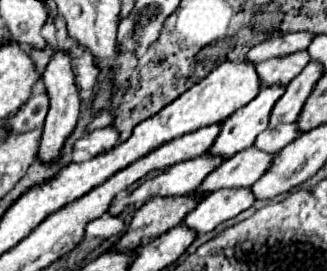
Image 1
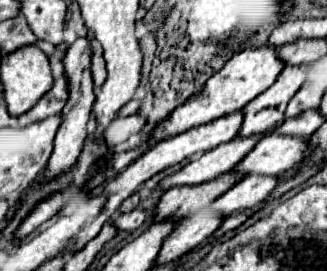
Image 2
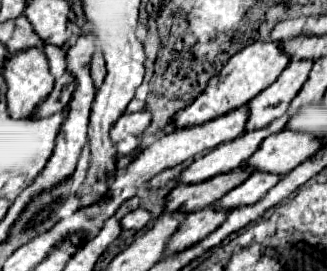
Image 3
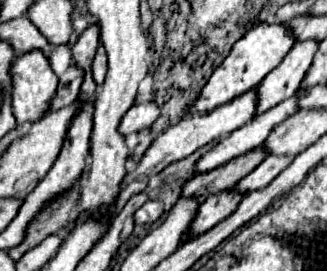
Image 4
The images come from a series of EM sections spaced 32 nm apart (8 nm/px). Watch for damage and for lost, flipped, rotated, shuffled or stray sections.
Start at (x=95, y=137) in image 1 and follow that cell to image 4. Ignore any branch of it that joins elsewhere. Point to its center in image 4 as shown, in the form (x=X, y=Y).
(x=143, y=117)

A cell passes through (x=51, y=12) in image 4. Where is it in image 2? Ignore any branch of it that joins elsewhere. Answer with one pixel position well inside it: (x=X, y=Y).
(x=46, y=12)

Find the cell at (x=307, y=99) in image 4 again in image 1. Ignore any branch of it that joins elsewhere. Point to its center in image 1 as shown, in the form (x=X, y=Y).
(x=272, y=140)

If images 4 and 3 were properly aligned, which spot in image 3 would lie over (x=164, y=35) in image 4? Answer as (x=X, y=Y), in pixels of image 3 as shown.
(x=163, y=43)

